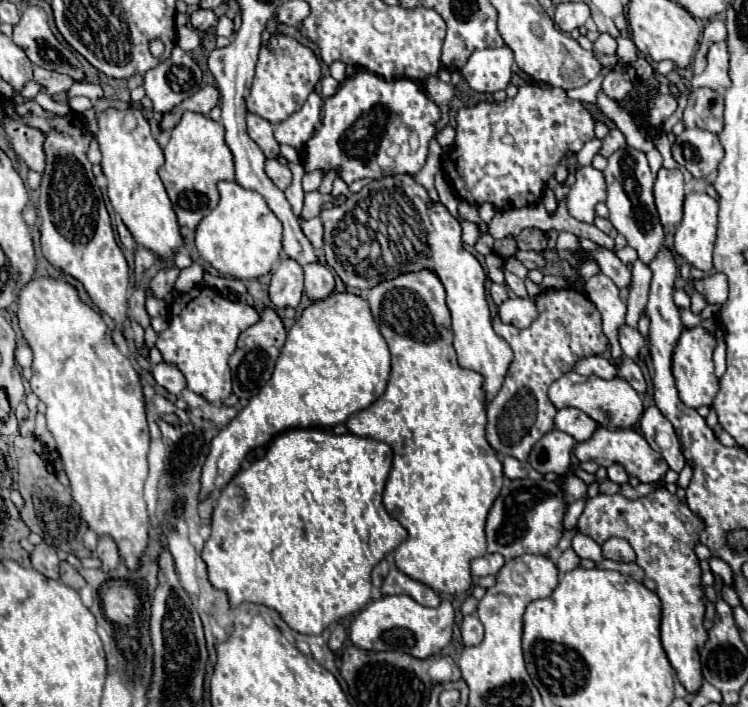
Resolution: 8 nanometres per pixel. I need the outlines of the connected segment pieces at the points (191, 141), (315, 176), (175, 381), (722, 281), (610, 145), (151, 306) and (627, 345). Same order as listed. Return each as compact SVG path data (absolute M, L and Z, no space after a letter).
M184 112L178 126L172 130L172 138L164 148L164 166L158 170L164 188L172 200L178 224L196 228L198 222L218 204L218 180L234 180L232 152L224 140L224 126L202 114Z
M316 170L316 172L310 172L310 174L304 174L304 178L302 178L304 192L312 192L312 190L316 190L316 188L320 186L322 178L324 178L324 172L320 172L320 170Z
M162 362L162 364L154 366L154 368L152 368L152 376L154 376L154 380L156 380L162 388L166 388L166 390L168 390L170 394L174 394L174 396L180 396L180 392L186 388L186 378L184 378L182 372L180 372L176 366L172 366L172 364Z
M714 274L704 280L694 282L698 292L706 292L706 298L710 304L724 304L728 300L728 276L726 274Z
M612 128L610 132L608 132L608 136L602 140L602 146L600 146L600 152L598 154L602 154L604 158L608 158L608 156L612 156L620 146L624 146L624 136L622 136L622 132L620 130L616 130L616 128Z
M148 298L146 300L146 310L148 314L154 318L154 316L166 316L168 314L168 304L160 304L160 300L154 300L154 298Z
M622 324L622 326L620 326L620 330L618 330L618 340L620 340L622 352L624 352L626 356L630 356L632 360L638 358L640 348L646 344L644 336L642 336L636 328L630 328L628 324Z

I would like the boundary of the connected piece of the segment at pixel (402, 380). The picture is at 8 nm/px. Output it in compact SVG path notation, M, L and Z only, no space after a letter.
M430 270L400 274L394 280L380 282L366 298L390 348L392 370L384 394L368 408L352 414L346 426L352 434L382 440L394 450L394 466L384 488L384 506L408 530L408 540L394 552L398 570L440 594L466 592L472 586L470 562L486 554L486 514L504 484L502 462L484 436L484 376L476 370L462 368L456 362L446 292L442 282Z

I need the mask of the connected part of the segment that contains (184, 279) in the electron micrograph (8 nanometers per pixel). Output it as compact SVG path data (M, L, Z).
M192 264L190 268L186 268L186 270L182 270L182 272L180 272L180 276L178 276L178 280L176 280L174 284L174 290L182 293L192 290L194 286L198 286L198 284L200 284L202 274L204 274L202 266L200 266L200 264Z

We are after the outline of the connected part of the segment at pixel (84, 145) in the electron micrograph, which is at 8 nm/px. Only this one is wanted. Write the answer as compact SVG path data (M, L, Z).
M28 100L24 104L12 104L16 116L20 122L26 126L36 126L44 134L44 154L46 154L46 168L40 184L40 198L38 198L38 216L42 218L42 228L40 228L40 246L44 256L60 270L66 274L74 276L80 280L90 294L92 302L100 308L100 312L108 314L116 328L122 330L122 322L126 320L126 296L128 296L128 264L126 258L120 250L120 246L114 240L114 232L110 226L110 216L106 212L102 192L96 184L96 178L92 174L92 164L86 158L86 152L92 142L92 134L84 130L84 122L76 112L68 112L66 116L58 116L54 112L44 110L40 104L34 100Z

